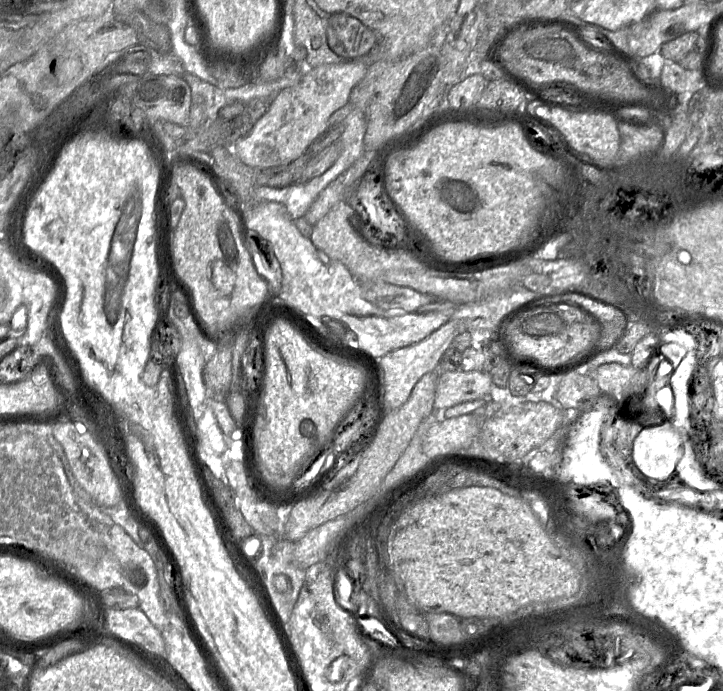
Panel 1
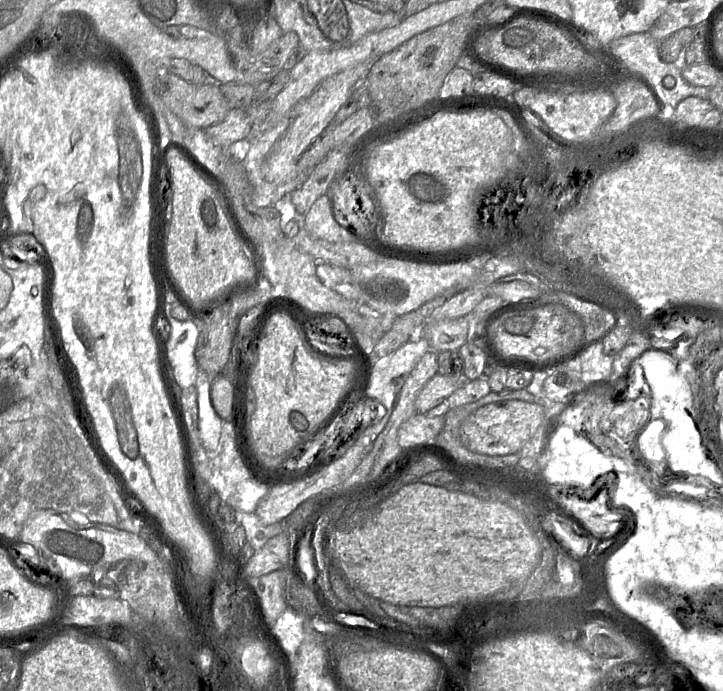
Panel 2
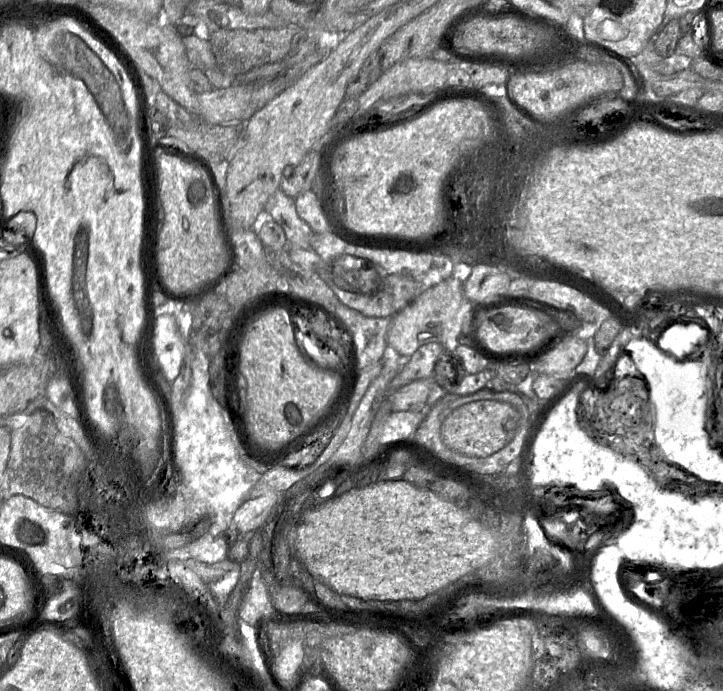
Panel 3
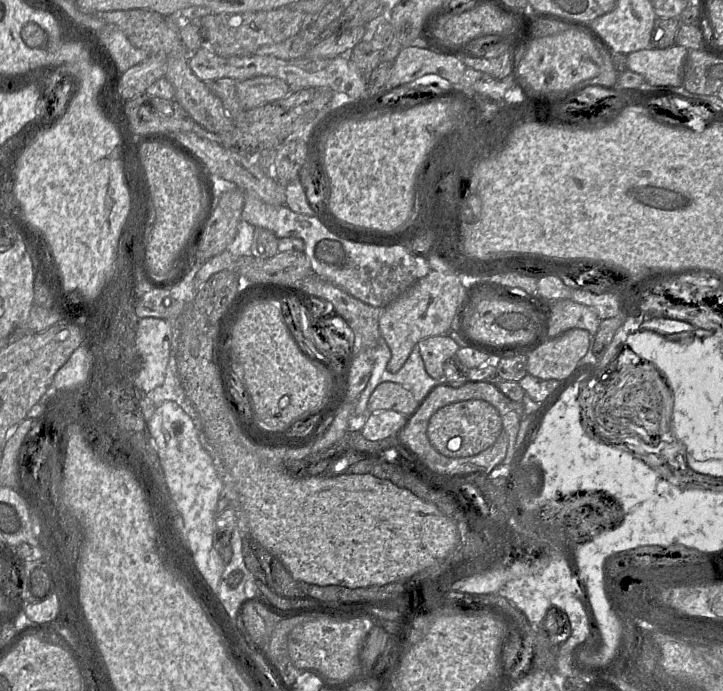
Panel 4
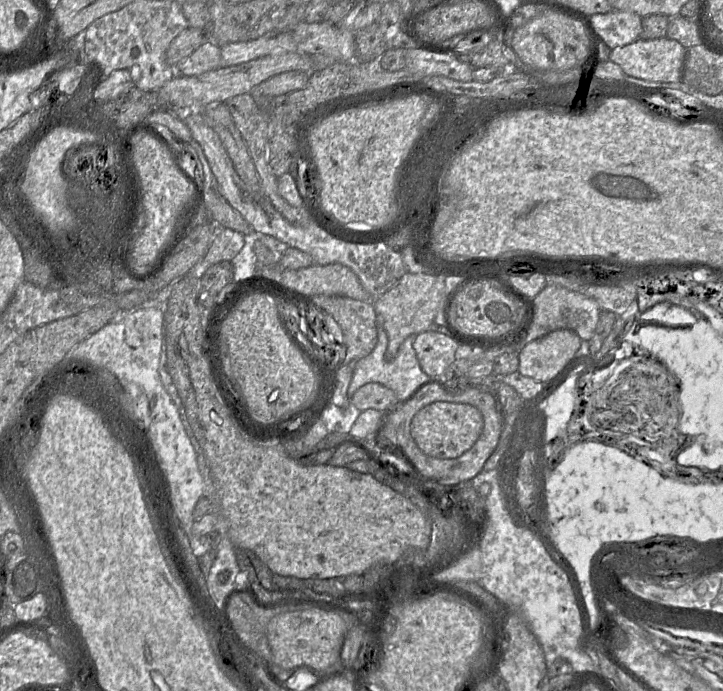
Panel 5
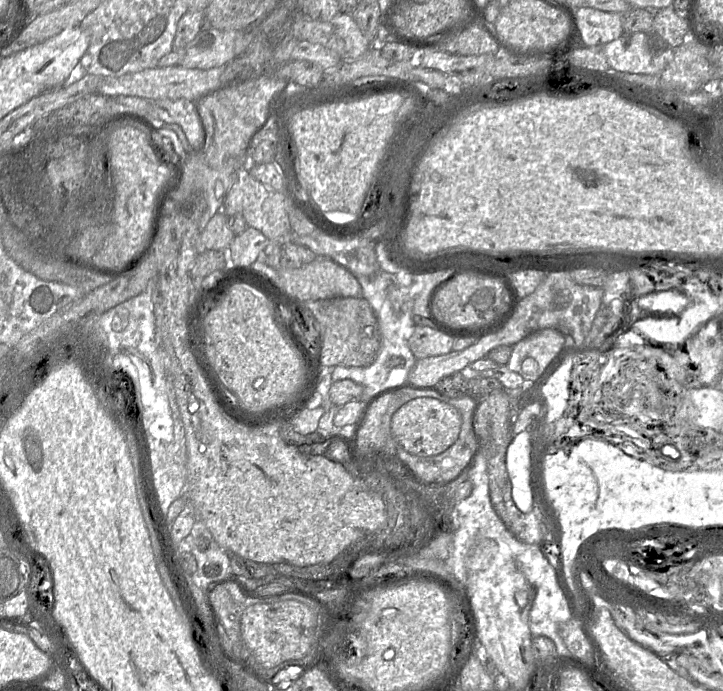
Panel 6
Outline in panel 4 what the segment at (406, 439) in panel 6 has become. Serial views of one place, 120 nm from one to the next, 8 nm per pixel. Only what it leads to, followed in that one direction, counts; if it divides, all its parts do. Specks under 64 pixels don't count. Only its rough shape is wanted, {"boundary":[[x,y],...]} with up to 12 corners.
{"boundary":[[484,400],[448,404],[427,436],[442,455],[468,457],[502,431]]}

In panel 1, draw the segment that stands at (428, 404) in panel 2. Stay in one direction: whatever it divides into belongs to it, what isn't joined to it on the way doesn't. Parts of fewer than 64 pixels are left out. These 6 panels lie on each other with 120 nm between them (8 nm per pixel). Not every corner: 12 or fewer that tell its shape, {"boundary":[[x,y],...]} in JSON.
{"boundary":[[456,370],[438,377],[434,409],[489,397],[490,374]]}

